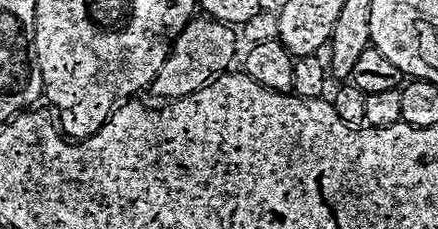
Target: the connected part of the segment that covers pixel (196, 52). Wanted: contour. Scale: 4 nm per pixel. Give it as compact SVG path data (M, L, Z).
M192 17L171 44L171 51L165 57L161 69L157 69L157 77L153 77L149 88L150 94L155 94L159 101L174 101L201 89L230 68L227 66L235 59L238 42L240 40L232 24L210 17Z

